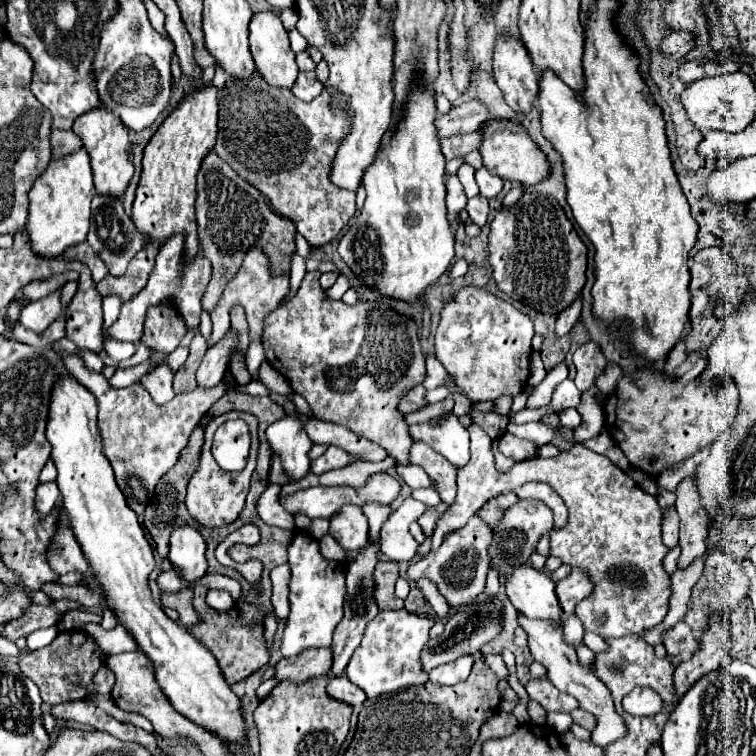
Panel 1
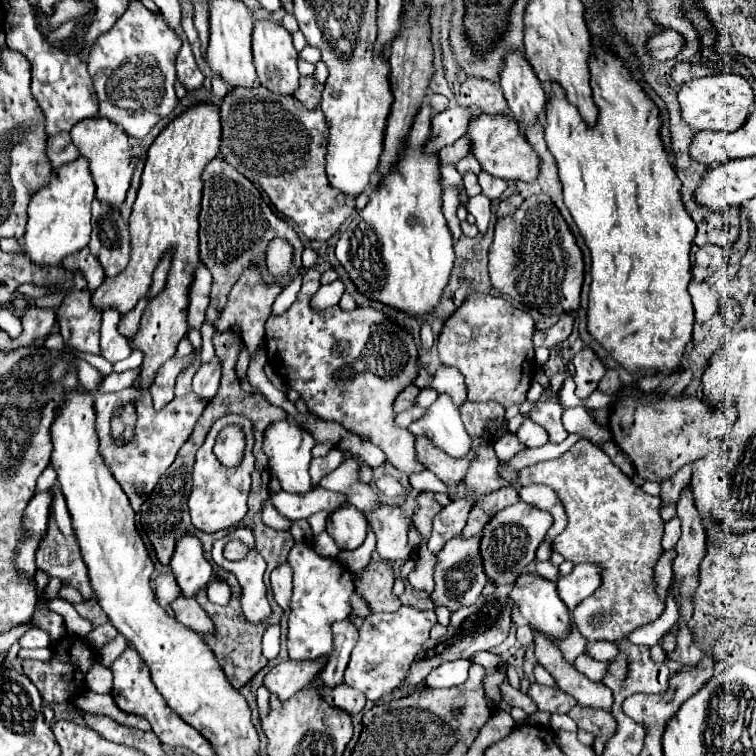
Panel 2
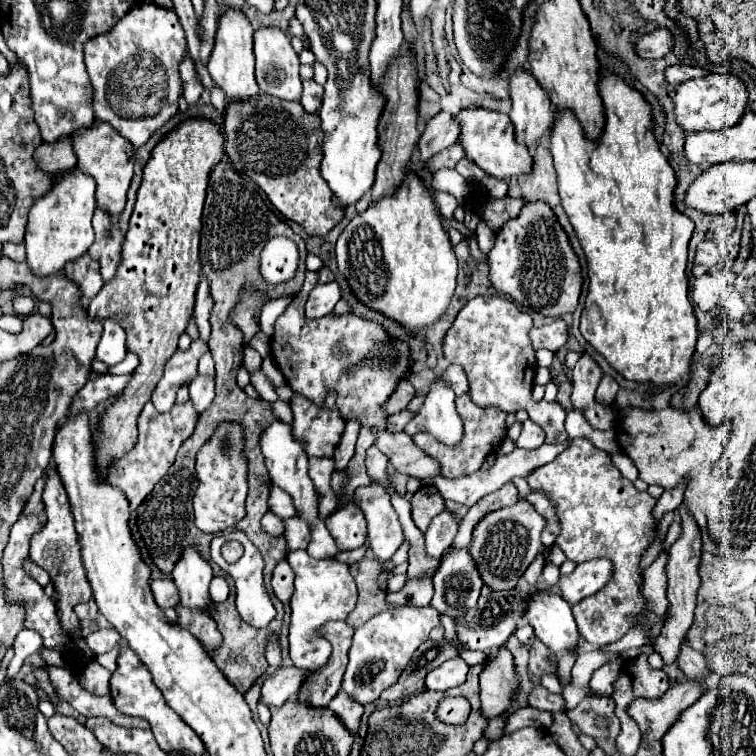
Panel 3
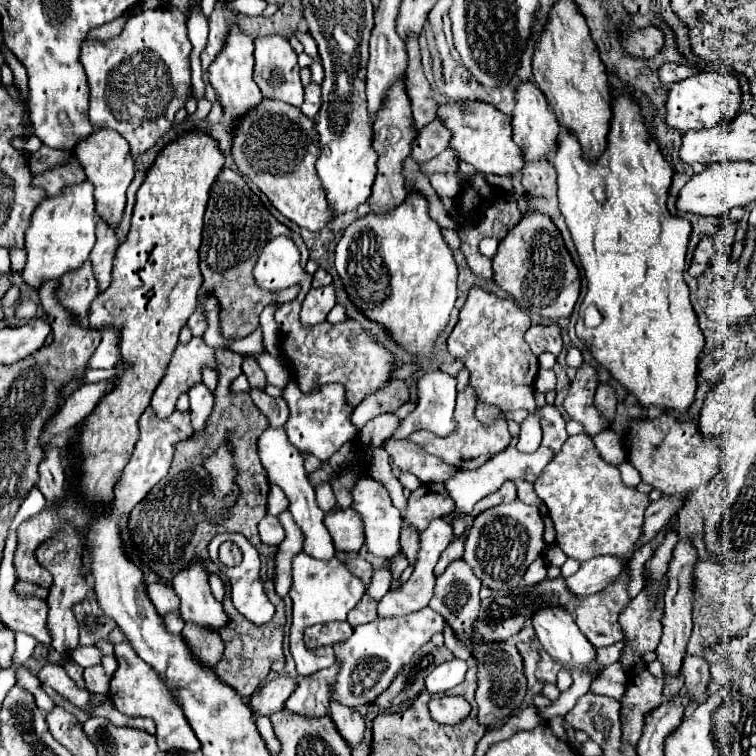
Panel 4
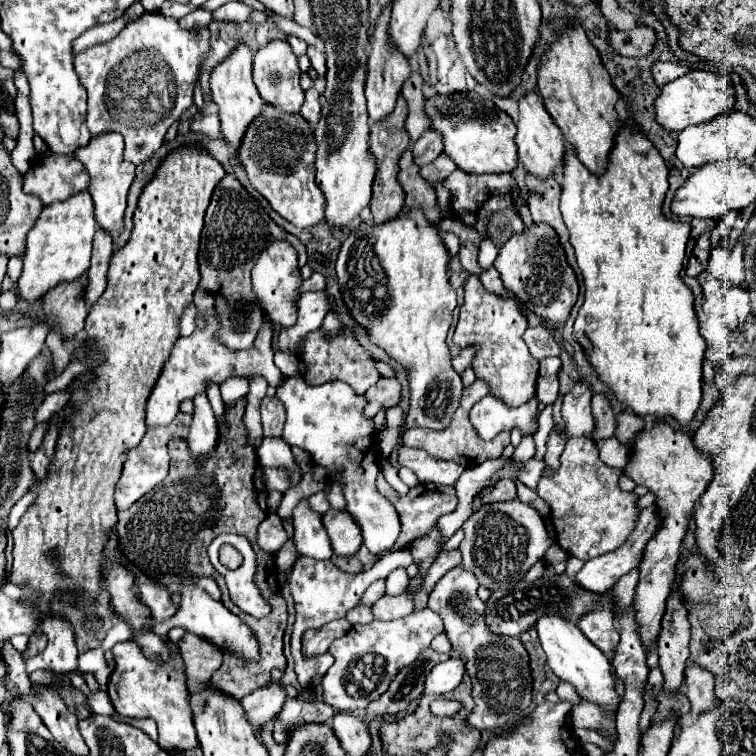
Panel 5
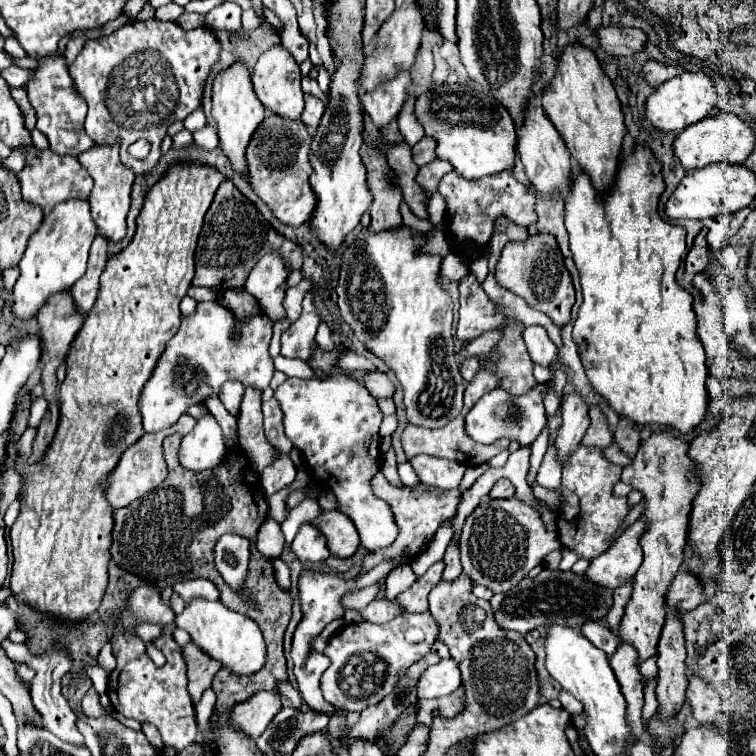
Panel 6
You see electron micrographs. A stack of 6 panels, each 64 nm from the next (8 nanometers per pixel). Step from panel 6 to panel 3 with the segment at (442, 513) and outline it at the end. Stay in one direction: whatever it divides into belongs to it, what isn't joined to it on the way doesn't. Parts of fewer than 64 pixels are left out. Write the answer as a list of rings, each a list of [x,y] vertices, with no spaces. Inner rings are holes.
[[[420,488],[410,502],[412,502],[412,520],[422,532],[428,528],[432,516],[436,516],[446,508],[444,498],[436,492],[436,488]]]

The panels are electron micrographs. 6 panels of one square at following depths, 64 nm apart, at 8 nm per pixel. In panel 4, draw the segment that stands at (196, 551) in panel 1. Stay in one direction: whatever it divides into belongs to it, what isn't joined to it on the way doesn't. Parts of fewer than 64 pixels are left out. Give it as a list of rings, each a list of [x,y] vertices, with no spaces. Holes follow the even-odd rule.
[[[192,562],[174,576],[172,586],[182,602],[180,614],[186,622],[220,630],[228,624],[228,616],[222,610],[222,604],[212,596],[208,576],[210,572],[200,562]]]

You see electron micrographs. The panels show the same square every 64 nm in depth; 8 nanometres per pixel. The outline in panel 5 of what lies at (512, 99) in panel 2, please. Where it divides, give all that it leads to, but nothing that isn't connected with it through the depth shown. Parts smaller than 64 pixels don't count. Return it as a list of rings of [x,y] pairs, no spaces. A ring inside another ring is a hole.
[[[526,92],[518,102],[518,122],[516,122],[516,146],[518,146],[518,160],[524,164],[528,172],[534,176],[554,176],[558,166],[562,164],[564,156],[564,136],[560,128],[554,124],[552,116],[546,112],[542,98],[536,92]]]

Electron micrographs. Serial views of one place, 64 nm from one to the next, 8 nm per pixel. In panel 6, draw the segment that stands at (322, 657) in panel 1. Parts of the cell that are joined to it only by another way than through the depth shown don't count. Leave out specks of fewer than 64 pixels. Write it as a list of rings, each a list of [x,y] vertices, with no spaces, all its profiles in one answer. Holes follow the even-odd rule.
[[[256,692],[248,700],[236,704],[232,708],[230,720],[240,726],[244,732],[248,732],[252,738],[258,738],[266,726],[272,722],[272,718],[280,712],[282,698],[274,692]]]

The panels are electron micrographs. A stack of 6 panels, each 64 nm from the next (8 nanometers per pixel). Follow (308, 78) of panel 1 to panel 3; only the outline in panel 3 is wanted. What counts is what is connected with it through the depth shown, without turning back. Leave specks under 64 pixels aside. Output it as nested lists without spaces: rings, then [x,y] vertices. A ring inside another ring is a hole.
[[[302,80],[302,98],[300,98],[300,104],[304,106],[306,112],[310,114],[316,114],[320,110],[320,104],[322,104],[322,92],[324,88],[320,84],[316,84],[314,80]]]

